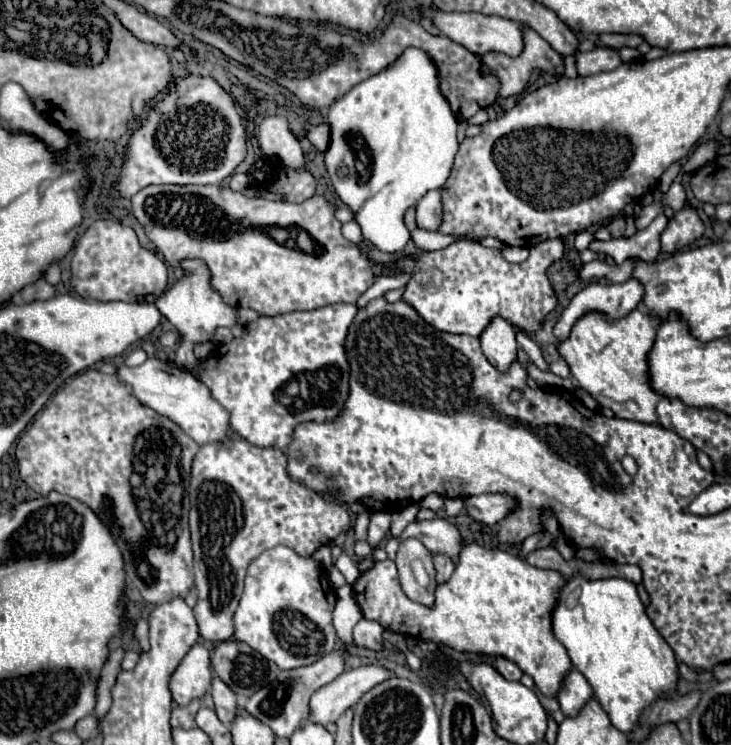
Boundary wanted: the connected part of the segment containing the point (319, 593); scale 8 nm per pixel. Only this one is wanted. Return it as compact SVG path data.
M277 545L273 549L263 551L251 565L245 575L245 591L239 601L239 607L233 615L235 639L251 645L257 653L277 663L279 669L295 669L303 665L311 665L317 659L325 657L337 647L337 637L333 629L333 607L327 601L327 595L321 585L323 567L313 557L299 557L293 549L285 545Z

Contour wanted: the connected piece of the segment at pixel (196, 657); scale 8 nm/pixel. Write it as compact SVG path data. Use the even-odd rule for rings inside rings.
M195 643L171 675L171 695L179 705L189 705L193 699L203 697L211 685L211 659L209 651Z

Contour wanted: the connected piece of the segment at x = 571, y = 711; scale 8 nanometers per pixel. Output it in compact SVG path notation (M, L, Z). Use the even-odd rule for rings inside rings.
M573 667L561 681L561 689L557 693L557 701L565 715L577 715L579 709L589 701L593 689L587 679Z

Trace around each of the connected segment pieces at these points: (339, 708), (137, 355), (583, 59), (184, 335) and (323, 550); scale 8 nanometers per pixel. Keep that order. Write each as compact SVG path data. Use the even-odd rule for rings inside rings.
M365 665L341 673L335 681L331 681L331 685L323 685L323 689L317 689L311 695L309 721L317 725L337 721L337 717L353 707L363 693L389 677L393 677L393 673L379 665Z
M137 347L137 349L131 349L131 351L125 355L125 365L135 367L135 365L141 365L145 359L147 359L145 351L143 351L141 347Z
M595 47L593 51L577 51L575 53L575 67L581 77L589 77L601 71L611 71L621 65L621 57L615 49L609 47Z
M183 259L179 265L183 269L183 275L173 281L173 285L155 301L155 305L161 311L161 315L165 315L169 323L177 327L177 331L181 333L181 343L175 351L177 367L191 371L193 365L197 363L193 355L193 345L211 341L217 327L233 327L239 315L237 315L237 309L231 305L225 305L221 295L211 287L211 273L203 261Z
M323 545L323 547L319 547L315 553L313 553L313 557L325 567L325 569L329 569L331 565L333 565L333 559L331 559L331 549L327 547L327 545Z

